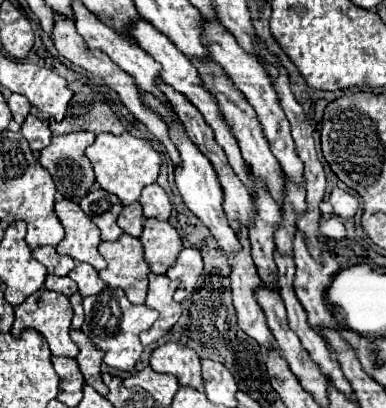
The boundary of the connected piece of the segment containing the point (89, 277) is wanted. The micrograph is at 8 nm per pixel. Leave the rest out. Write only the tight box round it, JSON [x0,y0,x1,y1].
[68,263,106,297]

